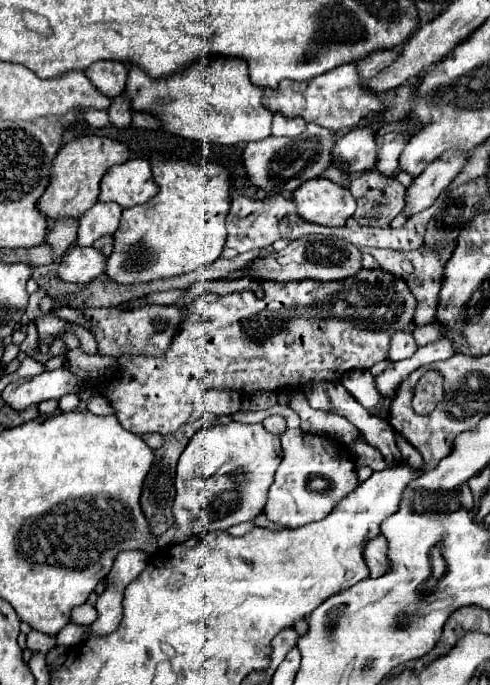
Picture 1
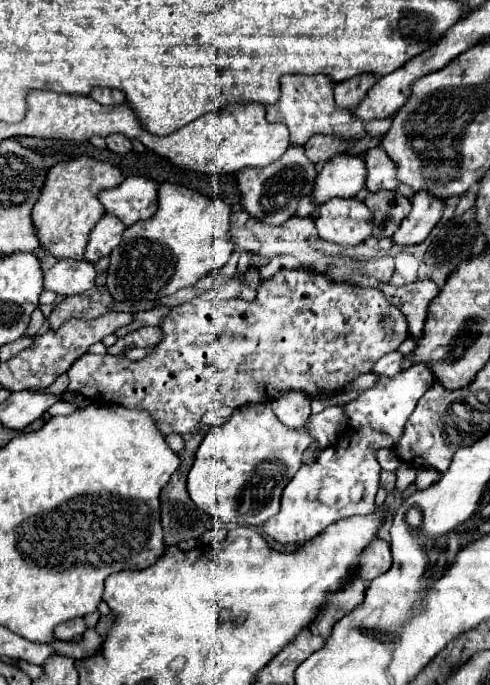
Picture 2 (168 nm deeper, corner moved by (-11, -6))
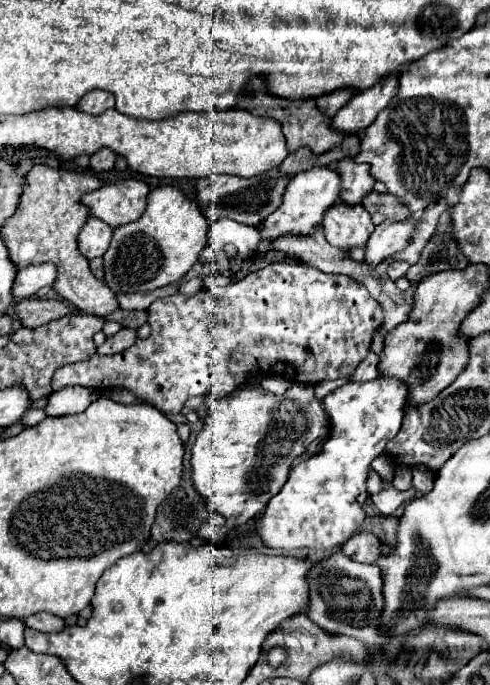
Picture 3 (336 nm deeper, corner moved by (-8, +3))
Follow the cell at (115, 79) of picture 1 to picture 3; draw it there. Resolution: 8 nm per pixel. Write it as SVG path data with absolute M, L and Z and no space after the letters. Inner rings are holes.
M93 89L89 91L85 97L81 97L81 101L77 103L77 109L85 111L85 113L91 113L91 115L97 115L97 113L103 113L107 109L115 107L115 99L113 99L113 93L109 91L103 91L103 89Z

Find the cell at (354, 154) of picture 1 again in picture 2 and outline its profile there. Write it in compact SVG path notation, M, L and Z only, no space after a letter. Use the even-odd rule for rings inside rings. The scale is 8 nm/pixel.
M338 154L318 170L310 198L316 206L330 198L354 198L364 188L364 158Z

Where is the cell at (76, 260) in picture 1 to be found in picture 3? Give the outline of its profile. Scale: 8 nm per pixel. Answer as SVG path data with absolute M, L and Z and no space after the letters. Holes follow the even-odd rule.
M39 263L29 265L17 273L17 283L13 293L17 299L29 297L29 293L37 293L41 287L53 287L57 279L57 267L53 263Z

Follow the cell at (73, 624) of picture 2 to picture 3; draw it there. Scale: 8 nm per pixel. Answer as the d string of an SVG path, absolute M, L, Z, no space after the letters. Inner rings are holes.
M37 613L37 615L31 615L29 619L25 619L25 625L31 629L37 629L37 631L43 631L43 633L55 633L65 627L65 619L51 615L51 613Z

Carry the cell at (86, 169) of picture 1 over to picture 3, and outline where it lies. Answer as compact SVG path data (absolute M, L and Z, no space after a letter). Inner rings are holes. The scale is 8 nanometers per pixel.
M35 165L27 173L27 189L21 195L17 213L1 229L1 239L7 241L9 255L19 269L43 261L55 263L59 275L53 289L59 293L59 297L77 305L77 309L83 313L107 317L109 313L119 311L117 295L105 281L95 279L87 259L77 249L79 231L89 217L89 209L81 205L81 197L89 191L99 189L101 185L103 181L89 169Z

